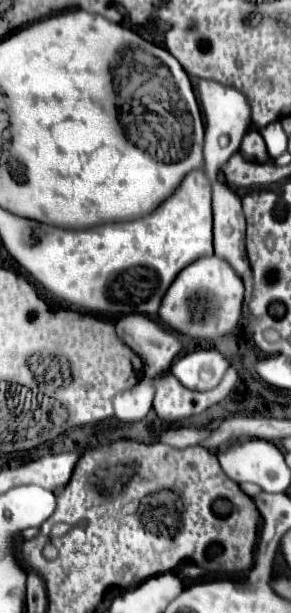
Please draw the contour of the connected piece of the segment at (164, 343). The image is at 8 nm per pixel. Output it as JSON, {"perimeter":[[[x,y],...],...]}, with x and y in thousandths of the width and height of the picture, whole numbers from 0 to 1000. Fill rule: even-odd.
{"perimeter":[[[485,512],[423,515],[402,525],[409,551],[505,591],[505,607],[546,613],[581,604],[595,584],[622,574],[622,555],[601,542],[567,538],[540,525]]]}

